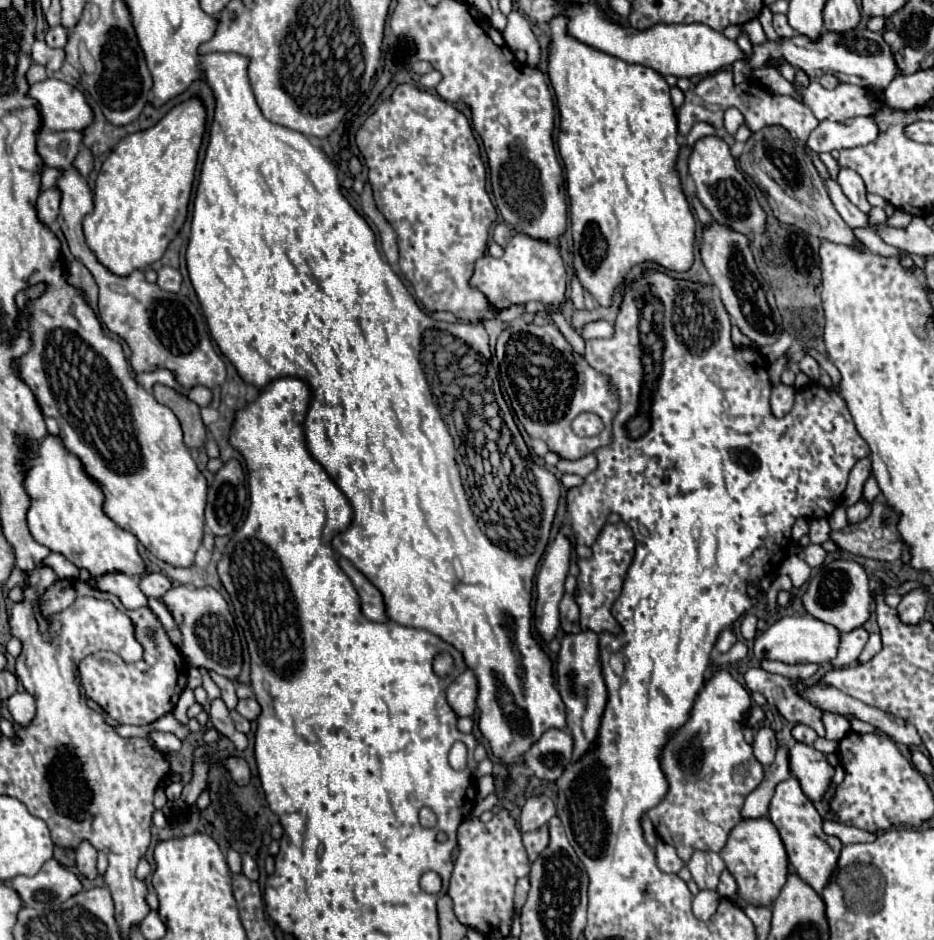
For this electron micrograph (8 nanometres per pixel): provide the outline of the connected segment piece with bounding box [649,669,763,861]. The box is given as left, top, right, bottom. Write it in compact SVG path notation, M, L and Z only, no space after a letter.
M721 669L697 695L691 719L673 733L671 741L663 749L661 767L669 779L669 793L657 807L649 811L649 819L653 821L659 837L665 843L675 845L683 861L687 861L695 849L709 849L709 851L723 849L729 831L741 821L741 807L745 797L763 779L763 767L753 757L751 745L747 745L743 739L745 711L749 711L749 707L751 707L749 691L741 683L737 683L729 671Z

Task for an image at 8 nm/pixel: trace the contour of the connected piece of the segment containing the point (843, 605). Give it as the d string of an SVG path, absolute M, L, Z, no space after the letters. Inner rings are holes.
M837 559L825 565L817 575L811 577L807 591L801 597L803 609L807 615L833 625L839 633L851 633L857 627L863 627L871 615L871 589L869 577L863 567L855 561Z

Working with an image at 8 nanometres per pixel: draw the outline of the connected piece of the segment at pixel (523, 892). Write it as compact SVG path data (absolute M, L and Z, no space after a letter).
M523 877L523 879L517 881L517 887L515 887L515 911L517 911L517 913L521 911L523 903L525 903L525 899L527 899L527 891L529 891L529 879Z

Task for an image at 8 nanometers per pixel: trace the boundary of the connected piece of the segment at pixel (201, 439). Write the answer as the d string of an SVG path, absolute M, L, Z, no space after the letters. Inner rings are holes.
M155 385L153 387L153 395L161 405L167 405L179 419L181 429L183 429L183 441L189 449L199 449L205 445L207 433L205 433L205 425L201 421L199 415L199 405L189 401L185 395L181 395L179 391L165 387L165 385Z

